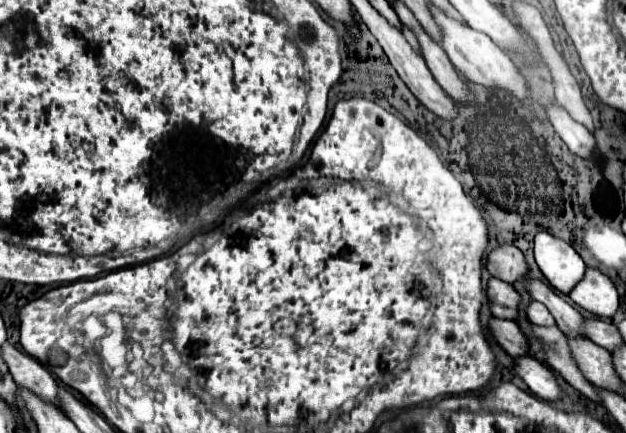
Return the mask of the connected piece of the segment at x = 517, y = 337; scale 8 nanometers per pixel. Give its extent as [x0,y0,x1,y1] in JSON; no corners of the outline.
[490,318,530,358]

